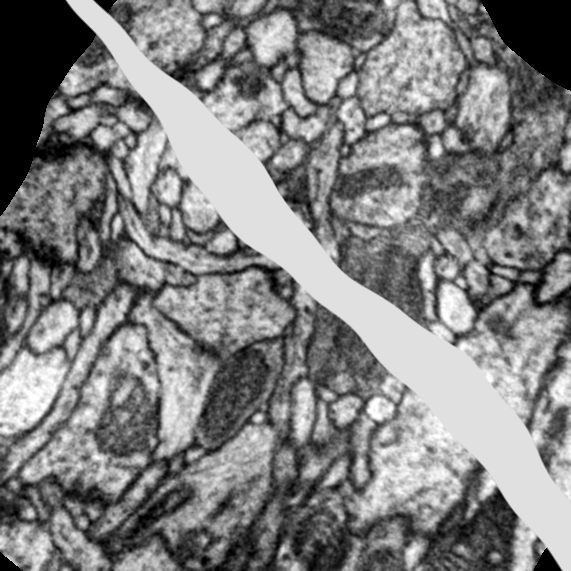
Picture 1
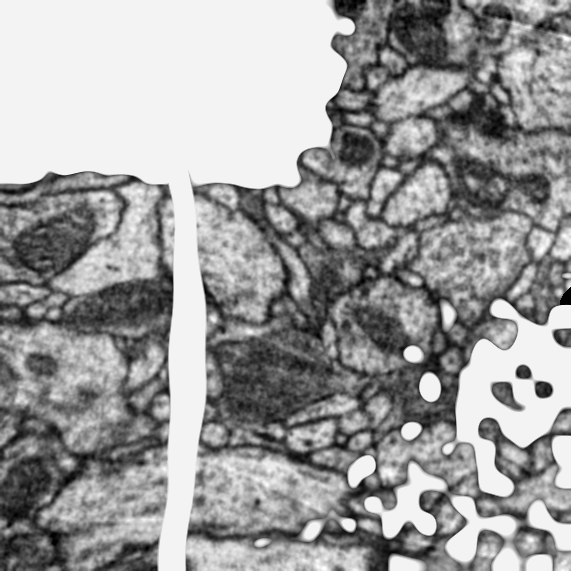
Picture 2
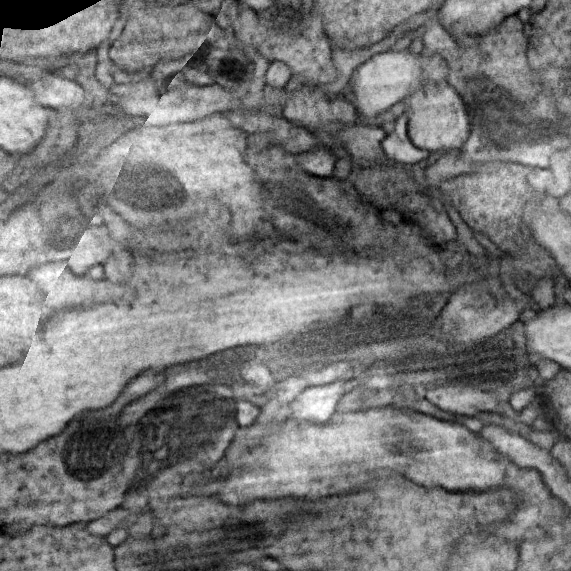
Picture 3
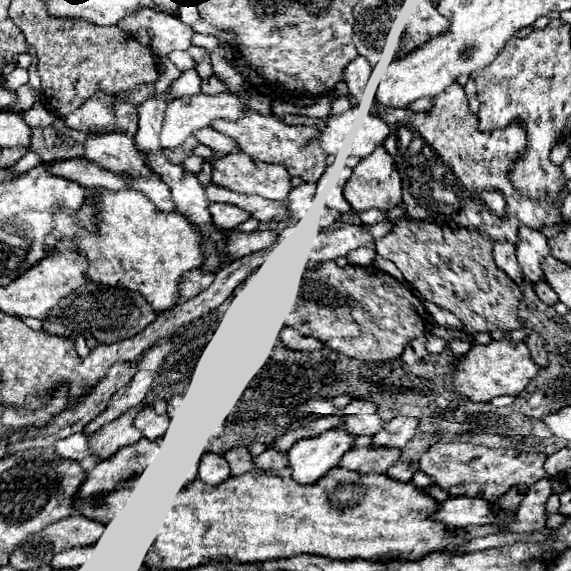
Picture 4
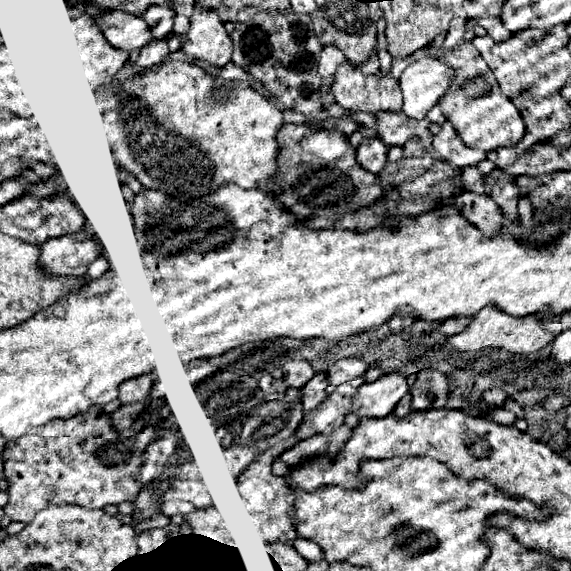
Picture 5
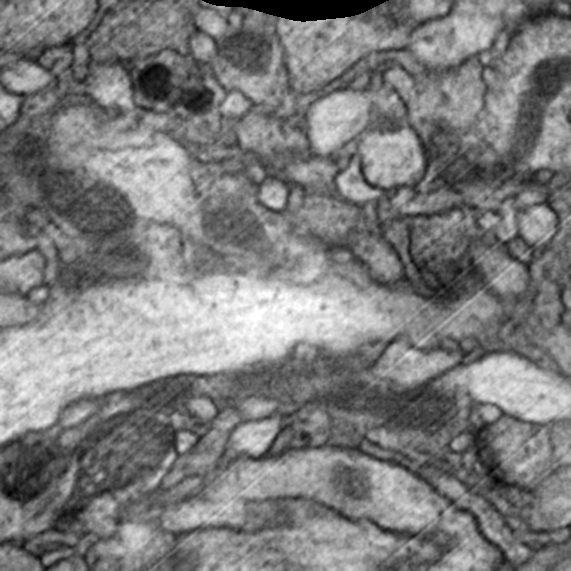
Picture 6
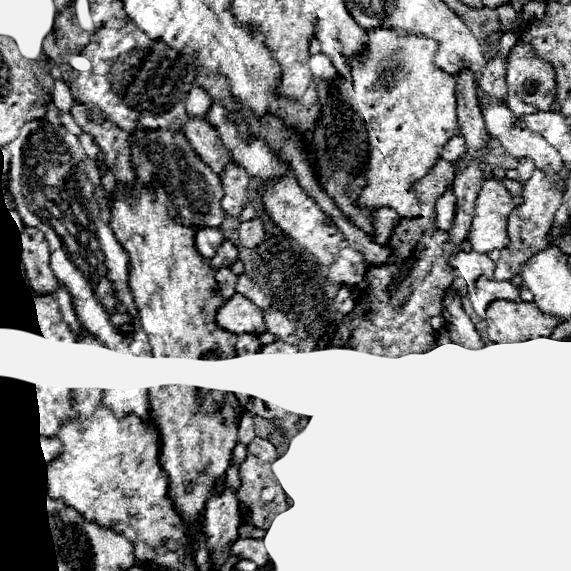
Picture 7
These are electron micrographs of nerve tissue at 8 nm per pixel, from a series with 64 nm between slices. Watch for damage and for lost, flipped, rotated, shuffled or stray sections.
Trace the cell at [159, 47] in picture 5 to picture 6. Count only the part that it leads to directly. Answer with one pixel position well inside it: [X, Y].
[35, 106]

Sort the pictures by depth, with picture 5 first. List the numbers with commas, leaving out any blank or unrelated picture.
5, 6, 3, 7, 4, 1, 2

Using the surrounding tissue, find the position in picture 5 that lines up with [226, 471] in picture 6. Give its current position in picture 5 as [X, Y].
[354, 428]

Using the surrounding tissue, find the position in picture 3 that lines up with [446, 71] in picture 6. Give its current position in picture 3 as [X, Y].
[487, 29]

